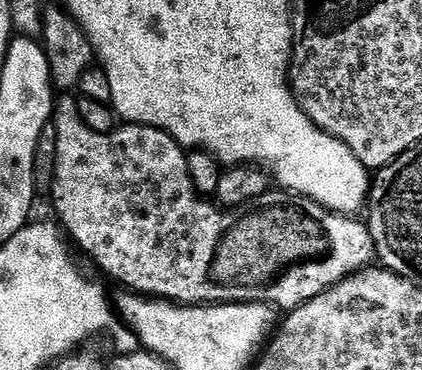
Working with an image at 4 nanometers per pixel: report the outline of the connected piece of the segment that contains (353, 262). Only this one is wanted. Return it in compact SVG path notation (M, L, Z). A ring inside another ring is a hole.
M71 95L56 100L53 124L57 131L57 163L49 200L55 204L54 216L66 236L72 242L75 240L95 260L96 267L123 285L119 287L124 290L180 305L255 301L279 311L290 311L309 303L309 299L317 299L317 295L329 291L346 277L360 273L376 260L371 231L362 220L335 213L312 198L298 195L293 198L293 233L265 233L265 237L247 233L247 241L241 241L239 257L171 257L173 233L211 237L227 233L229 220L213 219L220 217L224 210L206 196L196 193L183 146L165 131L148 125L127 123L122 126L124 129L119 127L110 133L89 131L79 115L79 102ZM297 225L303 225L303 229L297 231Z

